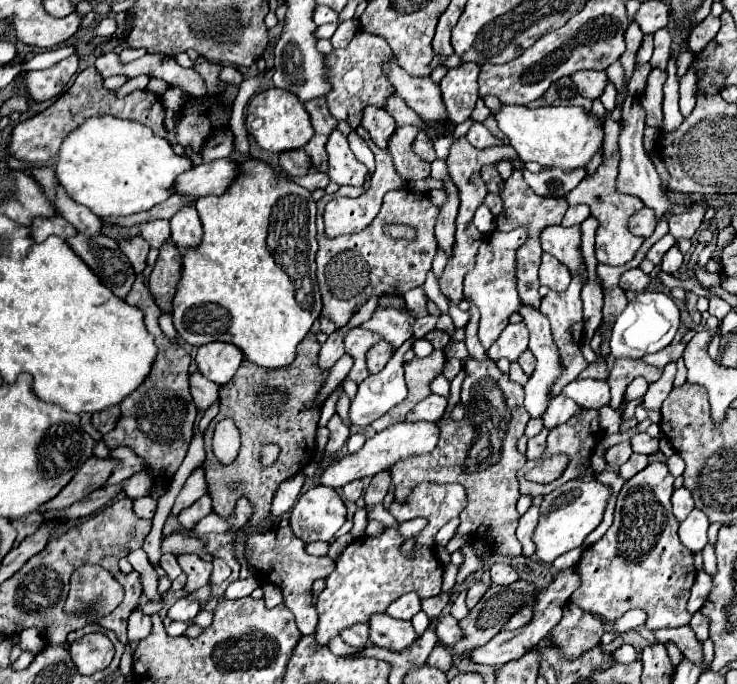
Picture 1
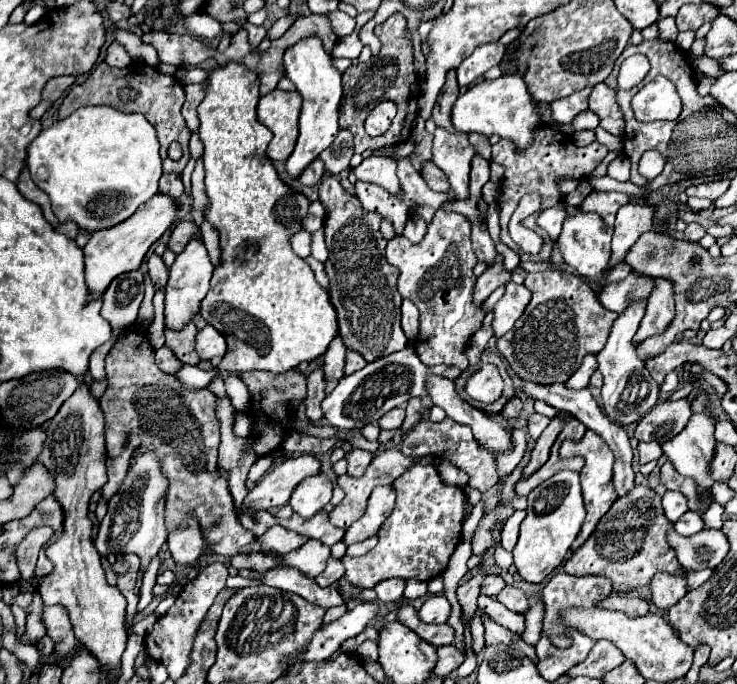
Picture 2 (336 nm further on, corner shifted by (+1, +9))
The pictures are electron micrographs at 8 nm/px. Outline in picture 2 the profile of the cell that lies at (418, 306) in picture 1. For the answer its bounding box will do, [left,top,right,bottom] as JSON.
[401,300,419,340]

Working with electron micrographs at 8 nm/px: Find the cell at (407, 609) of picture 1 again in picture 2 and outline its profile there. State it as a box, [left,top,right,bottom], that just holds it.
[375,578,405,602]

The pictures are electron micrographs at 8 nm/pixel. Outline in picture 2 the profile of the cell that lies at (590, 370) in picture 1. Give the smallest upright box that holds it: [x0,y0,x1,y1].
[633,278,675,344]

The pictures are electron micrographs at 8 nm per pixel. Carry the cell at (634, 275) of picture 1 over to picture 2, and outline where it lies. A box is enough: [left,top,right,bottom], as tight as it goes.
[557,212,631,288]

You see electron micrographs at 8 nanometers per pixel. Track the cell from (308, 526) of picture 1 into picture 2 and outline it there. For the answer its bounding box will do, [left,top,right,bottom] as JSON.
[289,474,333,518]

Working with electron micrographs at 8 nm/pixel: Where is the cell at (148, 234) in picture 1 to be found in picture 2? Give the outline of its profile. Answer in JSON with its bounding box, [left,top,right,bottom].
[167,220,197,254]

